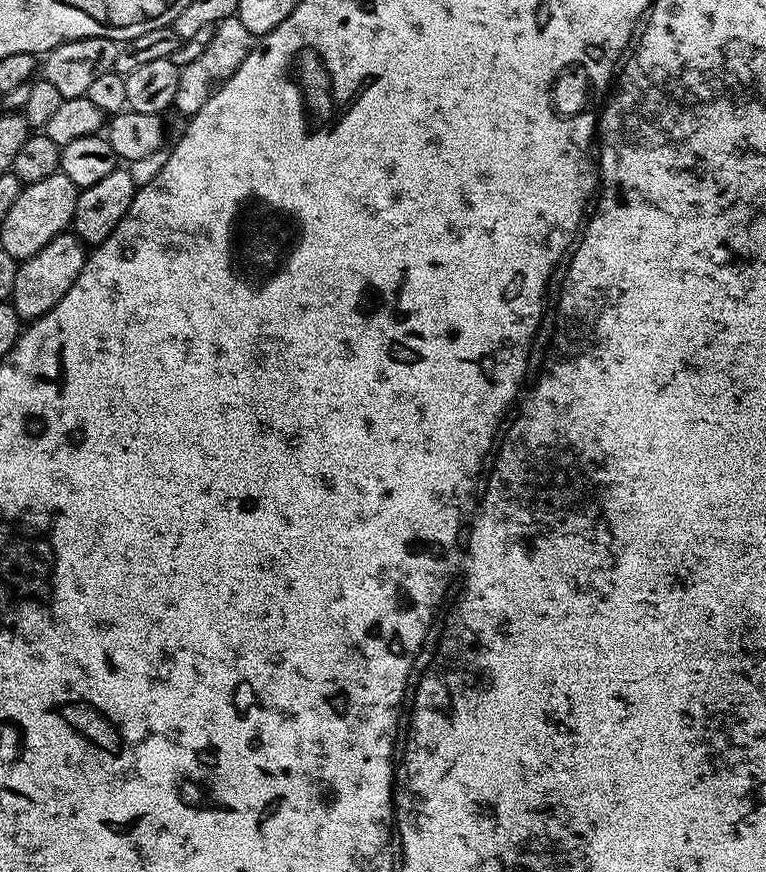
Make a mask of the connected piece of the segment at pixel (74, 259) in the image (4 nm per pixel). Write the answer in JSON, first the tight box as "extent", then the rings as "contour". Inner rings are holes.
{"extent":[10,230,86,322],"contour":[[[65,230],[46,242],[38,254],[29,260],[19,261],[10,303],[12,308],[20,315],[21,321],[31,322],[40,316],[47,316],[49,310],[57,304],[74,286],[78,274],[82,274],[86,259],[86,245],[75,231]],[[85,251],[85,252],[84,252]]]}

